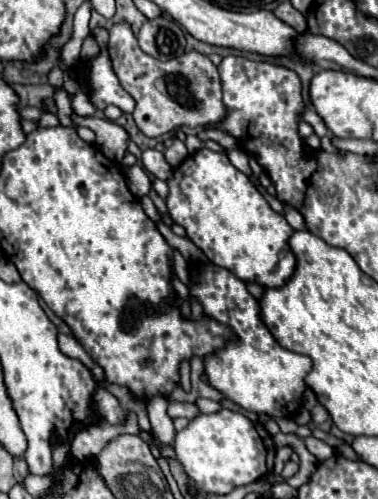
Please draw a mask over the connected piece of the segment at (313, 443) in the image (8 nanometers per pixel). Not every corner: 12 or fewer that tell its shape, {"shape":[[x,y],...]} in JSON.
{"shape":[[314,436],[304,438],[308,452],[318,460],[334,456],[328,444]]}

